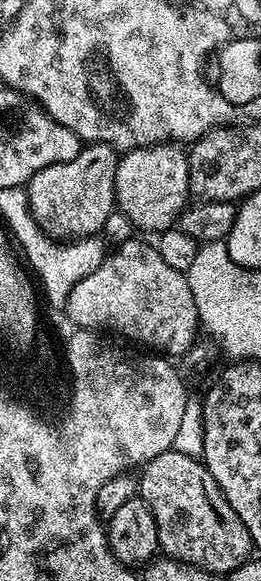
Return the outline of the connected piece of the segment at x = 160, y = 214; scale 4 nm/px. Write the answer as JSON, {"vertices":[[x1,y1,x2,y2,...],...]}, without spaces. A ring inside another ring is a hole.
{"vertices":[[159,142,157,146,143,146,119,155,116,164,116,205,118,210,131,220,137,231,163,232,171,230,177,225,185,206,189,205,189,184,188,155,183,145,174,142]]}

